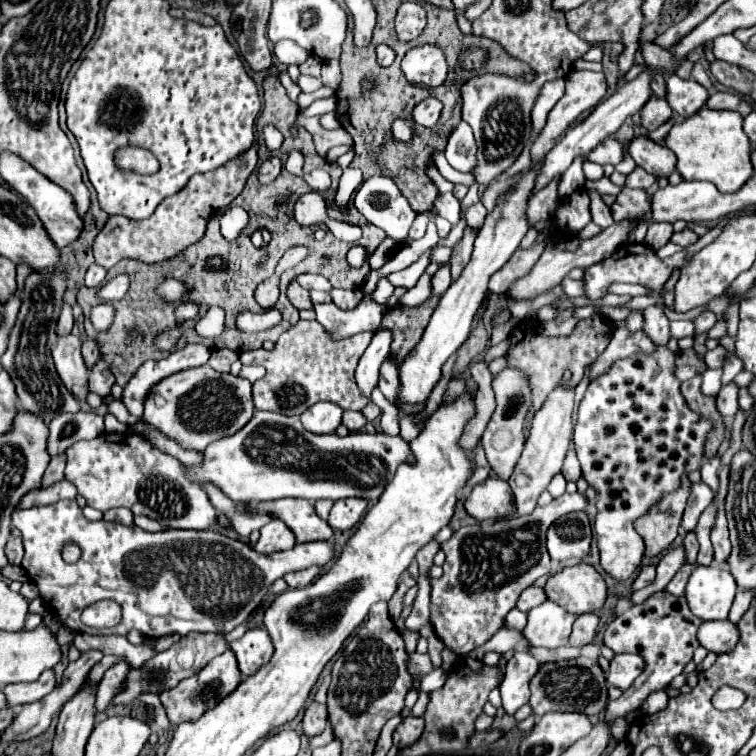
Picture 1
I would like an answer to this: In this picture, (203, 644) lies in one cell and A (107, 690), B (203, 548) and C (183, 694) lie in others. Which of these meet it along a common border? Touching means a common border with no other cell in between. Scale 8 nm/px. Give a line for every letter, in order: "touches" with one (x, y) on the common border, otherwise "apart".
A: touches (121, 687)
B: touches (203, 632)
C: touches (195, 673)

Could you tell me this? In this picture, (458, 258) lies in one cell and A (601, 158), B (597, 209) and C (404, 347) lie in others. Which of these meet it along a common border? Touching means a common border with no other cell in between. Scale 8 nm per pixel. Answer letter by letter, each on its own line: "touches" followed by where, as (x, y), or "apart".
A: apart
B: apart
C: apart

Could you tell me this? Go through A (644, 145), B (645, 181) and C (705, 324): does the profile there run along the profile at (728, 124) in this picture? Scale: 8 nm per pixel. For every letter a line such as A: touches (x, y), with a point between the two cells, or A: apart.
A: touches (673, 152)
B: apart
C: apart

